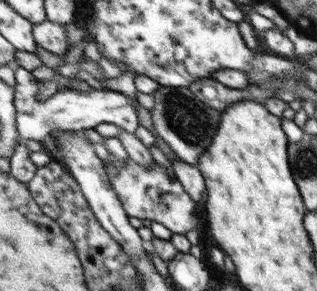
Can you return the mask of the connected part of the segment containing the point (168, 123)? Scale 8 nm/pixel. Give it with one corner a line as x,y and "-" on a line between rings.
161,86
151,95
154,98
154,109
149,111
158,136
164,139
180,161
197,166
220,125
222,111
205,106
188,87

